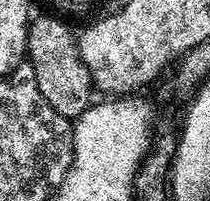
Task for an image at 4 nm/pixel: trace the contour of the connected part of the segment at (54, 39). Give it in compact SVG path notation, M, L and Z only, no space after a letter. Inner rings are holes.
M39 16L30 21L27 26L26 59L37 74L37 87L45 94L45 102L72 122L79 119L85 110L93 103L93 85L87 68L79 56L79 46L76 33L63 20L55 16Z

